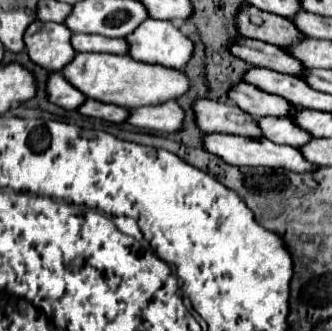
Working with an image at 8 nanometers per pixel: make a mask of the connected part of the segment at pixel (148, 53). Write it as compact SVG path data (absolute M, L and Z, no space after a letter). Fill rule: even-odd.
M147 18L127 36L127 44L131 46L127 54L137 58L137 62L161 64L175 70L181 70L193 54L193 42L167 20Z

